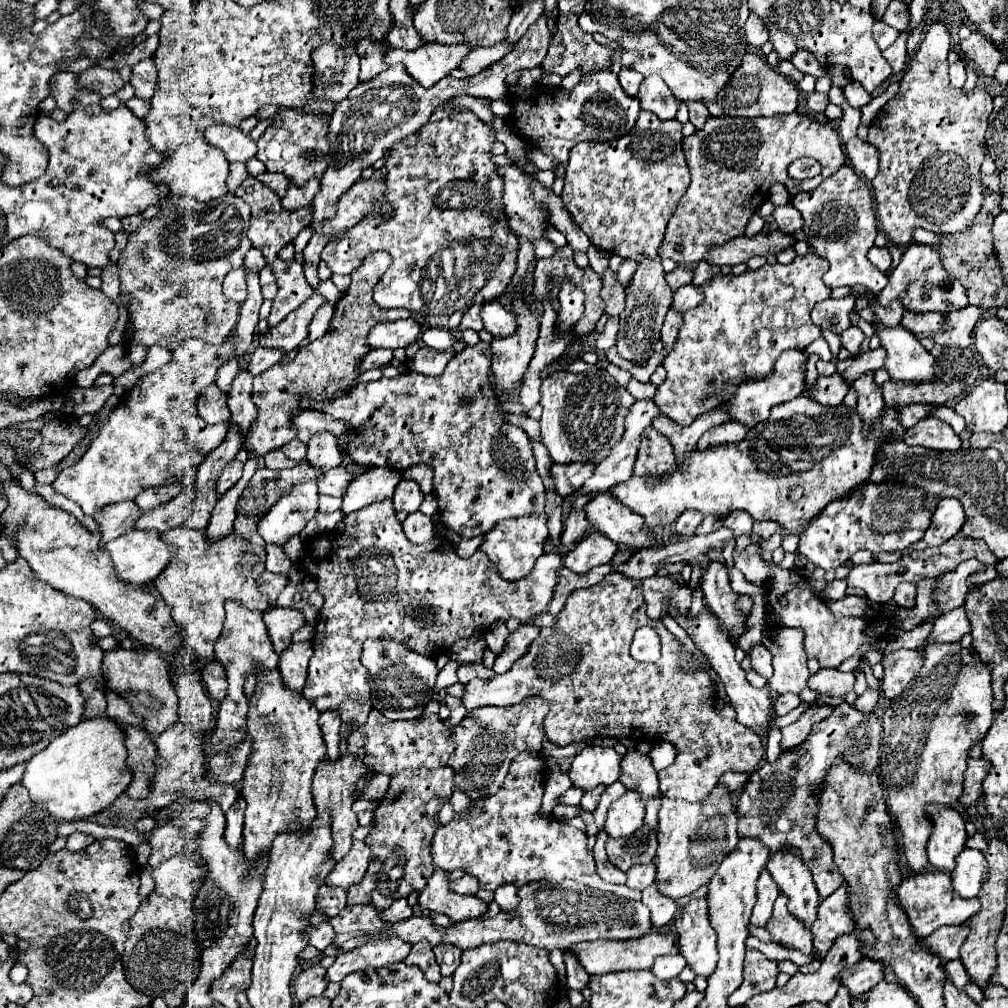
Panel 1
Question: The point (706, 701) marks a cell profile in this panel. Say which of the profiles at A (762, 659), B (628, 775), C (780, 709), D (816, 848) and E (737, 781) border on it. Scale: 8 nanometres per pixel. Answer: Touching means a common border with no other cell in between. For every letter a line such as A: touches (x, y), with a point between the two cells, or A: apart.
A: apart
B: touches (658, 783)
C: apart
D: touches (757, 767)
E: touches (731, 771)

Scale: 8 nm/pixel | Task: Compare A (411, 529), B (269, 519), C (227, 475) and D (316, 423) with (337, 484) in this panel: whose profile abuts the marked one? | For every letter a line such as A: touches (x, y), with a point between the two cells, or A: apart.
A: apart
B: touches (317, 486)
C: apart
D: apart

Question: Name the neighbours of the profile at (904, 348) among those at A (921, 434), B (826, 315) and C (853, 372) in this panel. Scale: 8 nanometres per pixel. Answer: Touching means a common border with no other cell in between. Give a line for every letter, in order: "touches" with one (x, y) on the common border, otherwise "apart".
A: apart
B: apart
C: touches (885, 356)

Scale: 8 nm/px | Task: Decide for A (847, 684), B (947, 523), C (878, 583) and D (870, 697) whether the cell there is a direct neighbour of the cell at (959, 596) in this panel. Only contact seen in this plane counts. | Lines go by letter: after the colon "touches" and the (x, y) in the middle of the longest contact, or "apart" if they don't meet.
A: apart
B: apart
C: touches (968, 559)
D: apart

